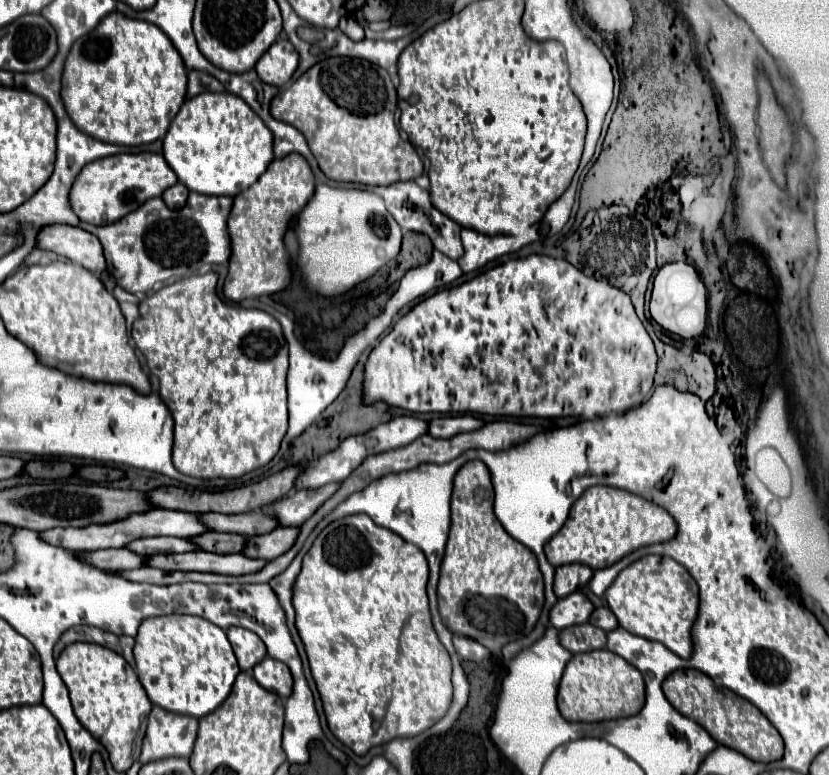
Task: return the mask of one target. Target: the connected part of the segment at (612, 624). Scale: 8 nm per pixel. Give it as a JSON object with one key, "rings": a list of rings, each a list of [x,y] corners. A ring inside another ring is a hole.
{"rings":[[[597,608],[597,610],[591,614],[589,622],[591,622],[593,626],[599,626],[599,628],[603,628],[605,632],[609,632],[609,630],[615,630],[615,628],[619,626],[619,622],[617,622],[615,614],[613,614],[609,608]]]}

